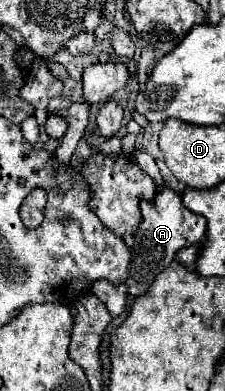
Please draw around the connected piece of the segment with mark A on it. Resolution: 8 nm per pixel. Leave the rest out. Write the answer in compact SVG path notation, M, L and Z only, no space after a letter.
M168 185L156 191L154 201L140 201L142 211L142 223L134 231L134 245L130 249L132 261L128 265L128 293L132 297L138 297L140 293L146 293L148 285L154 281L156 273L160 273L162 267L166 267L166 259L174 259L176 251L182 247L198 245L206 237L206 221L202 215L196 215L188 211L182 205L182 195Z

